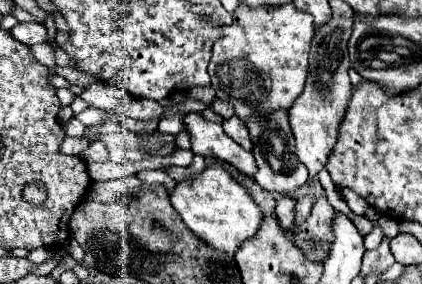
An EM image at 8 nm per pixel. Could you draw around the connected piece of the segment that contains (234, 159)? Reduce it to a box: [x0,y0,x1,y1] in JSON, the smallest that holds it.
[185,112,255,178]

